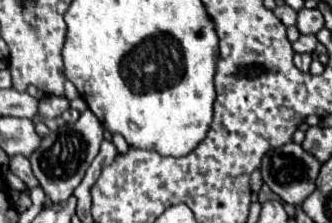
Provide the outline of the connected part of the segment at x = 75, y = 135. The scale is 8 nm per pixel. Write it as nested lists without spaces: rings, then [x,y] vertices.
[[[90,109],[82,111],[76,123],[66,123],[60,129],[50,131],[42,139],[42,145],[30,155],[30,163],[32,163],[34,177],[40,181],[46,197],[52,203],[62,203],[72,195],[72,191],[82,181],[86,169],[98,155],[102,141],[104,141],[102,123],[98,121],[98,117],[94,117],[94,113],[90,113]]]

